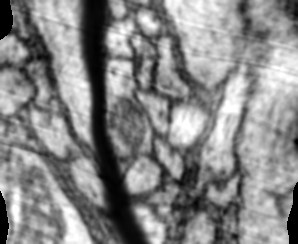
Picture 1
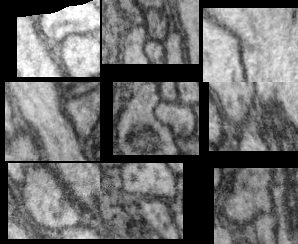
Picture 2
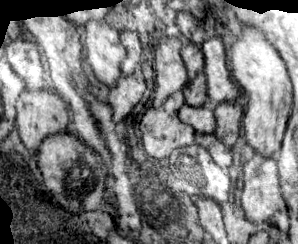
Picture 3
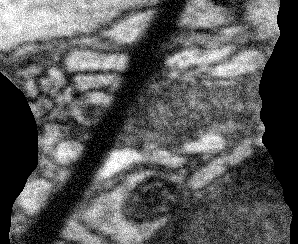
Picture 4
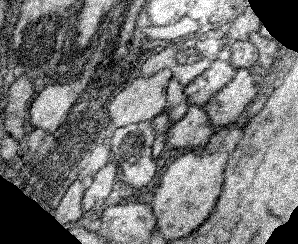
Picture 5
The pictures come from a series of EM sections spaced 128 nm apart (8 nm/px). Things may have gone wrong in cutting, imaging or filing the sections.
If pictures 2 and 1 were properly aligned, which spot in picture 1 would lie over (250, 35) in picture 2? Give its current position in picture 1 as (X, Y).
(258, 21)

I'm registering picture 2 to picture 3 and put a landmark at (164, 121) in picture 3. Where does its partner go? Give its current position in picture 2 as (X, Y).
(140, 124)

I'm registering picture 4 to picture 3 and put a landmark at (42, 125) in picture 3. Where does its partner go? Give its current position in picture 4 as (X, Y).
(105, 226)

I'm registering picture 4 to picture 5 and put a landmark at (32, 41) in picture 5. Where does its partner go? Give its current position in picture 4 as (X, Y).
(156, 212)

